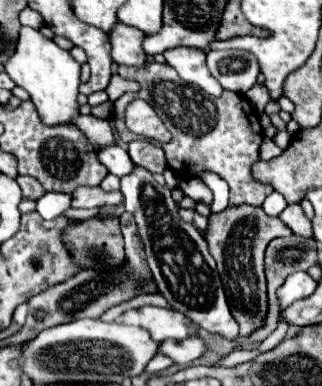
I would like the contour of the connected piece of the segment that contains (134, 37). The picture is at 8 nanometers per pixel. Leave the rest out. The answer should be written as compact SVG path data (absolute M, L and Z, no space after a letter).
M114 24L110 30L110 42L112 42L112 60L116 64L144 68L146 66L146 54L142 48L146 34L142 30L136 30L126 24Z

